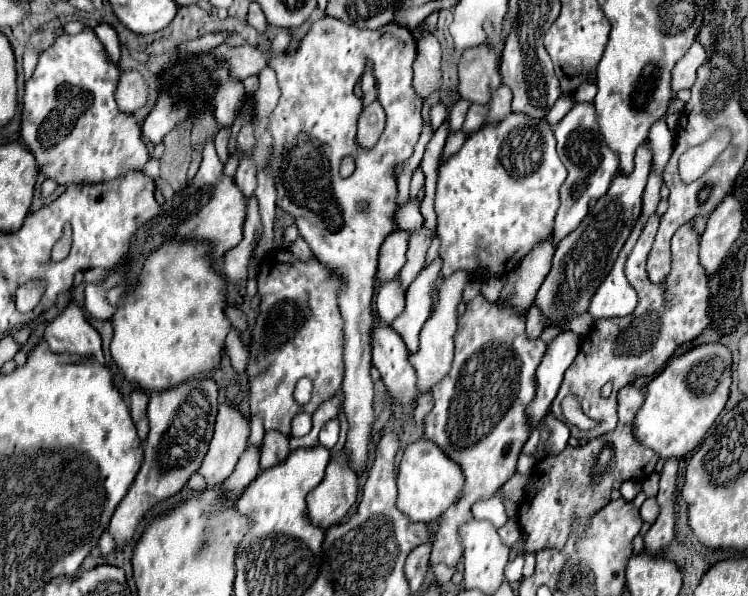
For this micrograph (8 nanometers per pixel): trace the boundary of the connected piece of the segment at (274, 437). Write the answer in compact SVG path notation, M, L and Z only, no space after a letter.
M268 431L266 437L264 437L264 445L262 445L260 467L262 467L262 469L274 467L274 465L282 463L288 455L290 455L288 437L282 435L282 433L278 433L278 431Z

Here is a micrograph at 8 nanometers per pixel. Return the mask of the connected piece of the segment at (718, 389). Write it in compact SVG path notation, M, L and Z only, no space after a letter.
M722 343L700 345L670 359L646 387L644 405L636 413L632 427L634 437L662 459L682 459L692 453L728 401L730 371L732 355Z

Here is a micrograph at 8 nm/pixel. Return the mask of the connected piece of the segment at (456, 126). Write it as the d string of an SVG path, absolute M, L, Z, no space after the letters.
M458 99L458 101L454 103L454 107L450 109L450 115L448 115L450 131L460 131L460 129L462 129L468 107L470 107L470 103L464 101L464 99Z

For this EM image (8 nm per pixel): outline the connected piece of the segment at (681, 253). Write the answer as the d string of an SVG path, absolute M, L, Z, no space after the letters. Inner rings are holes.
M652 215L646 227L642 229L632 253L628 255L628 261L624 267L630 285L638 293L638 307L626 317L608 317L608 319L598 319L594 323L590 337L598 337L602 341L584 341L580 345L578 357L566 369L564 383L552 403L552 413L564 421L560 401L568 393L576 393L580 397L584 413L596 421L596 427L590 431L570 427L572 435L578 439L590 441L606 431L612 431L618 422L618 391L638 377L658 373L680 345L696 339L708 325L710 289L708 289L708 277L702 265L698 263L700 235L692 229L692 225L678 229L678 233L674 235L674 245L672 245L672 271L664 283L652 285L646 273L646 261L652 251L656 229L658 229L658 215ZM606 381L612 381L614 387L612 387L612 395L608 399L602 399L600 389Z

